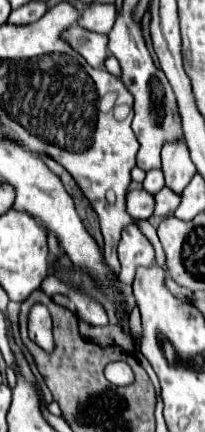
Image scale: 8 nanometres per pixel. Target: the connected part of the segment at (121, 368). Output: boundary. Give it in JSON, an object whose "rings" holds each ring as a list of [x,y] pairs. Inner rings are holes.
{"rings":[[[115,361],[111,365],[107,365],[105,369],[105,377],[113,383],[113,385],[119,385],[119,387],[125,387],[133,381],[133,373],[131,373],[131,367],[123,361]]]}

